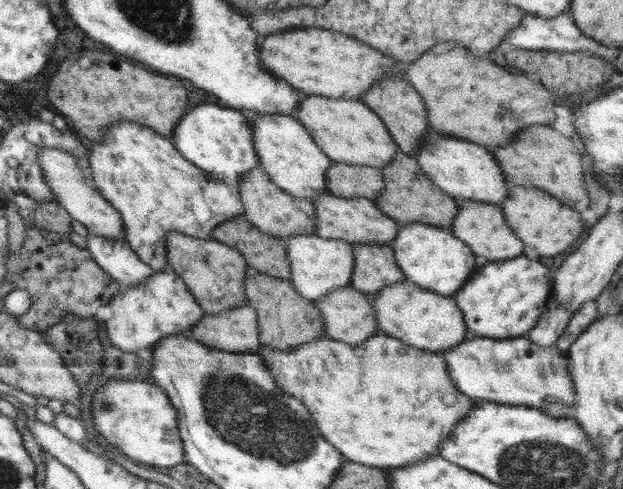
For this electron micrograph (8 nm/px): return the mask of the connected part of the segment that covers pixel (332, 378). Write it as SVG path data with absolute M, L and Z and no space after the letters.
M380 332L360 346L321 336L286 352L262 344L258 353L273 374L277 387L306 404L320 434L334 444L345 458L366 466L392 464L392 468L402 468L437 456L442 442L468 416L475 401L479 402L456 388L442 355L420 350Z

